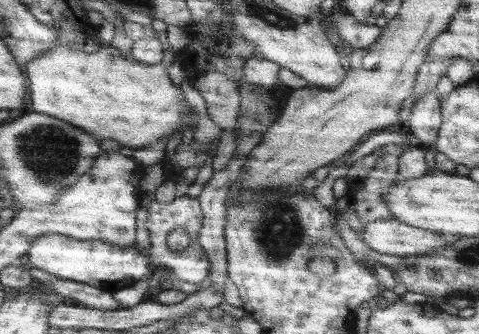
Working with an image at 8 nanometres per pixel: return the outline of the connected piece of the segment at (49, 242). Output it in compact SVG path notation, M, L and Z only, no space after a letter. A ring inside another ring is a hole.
M47 232L39 238L33 240L31 250L29 250L29 266L49 272L61 280L71 280L71 282L81 282L81 284L91 284L95 288L103 288L105 292L117 292L123 288L133 286L139 280L151 278L153 266L151 258L143 256L135 248L121 248L117 244L105 242L105 240L73 240L69 236L53 234Z

